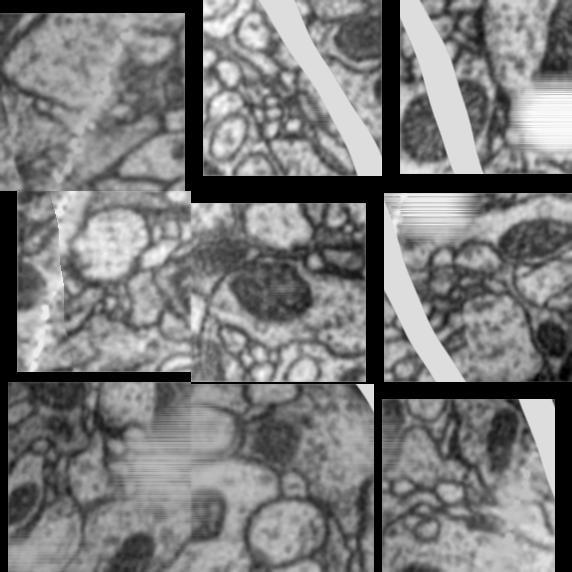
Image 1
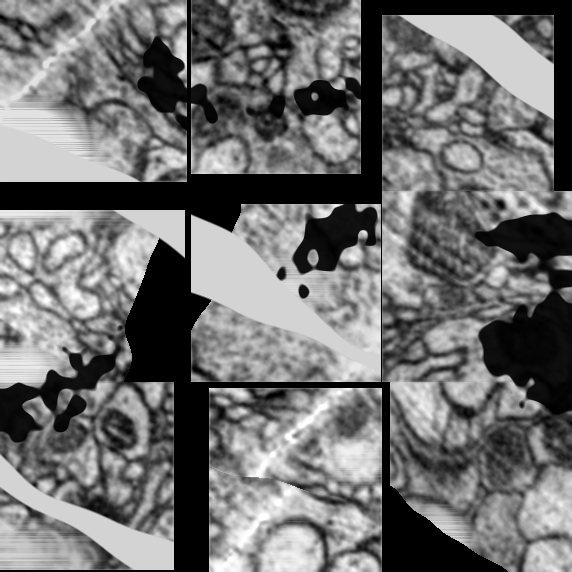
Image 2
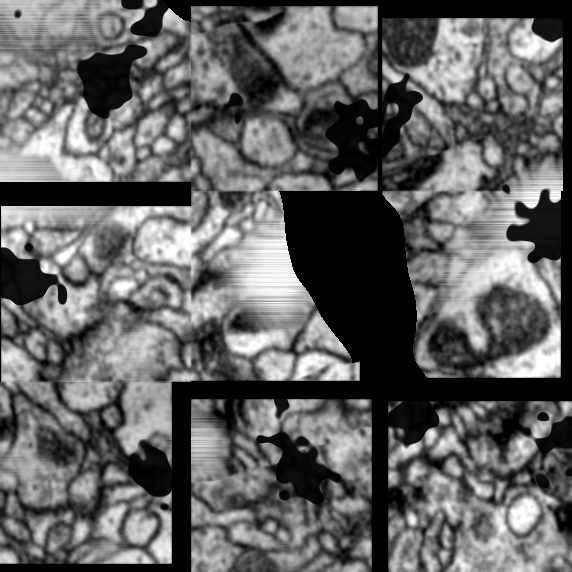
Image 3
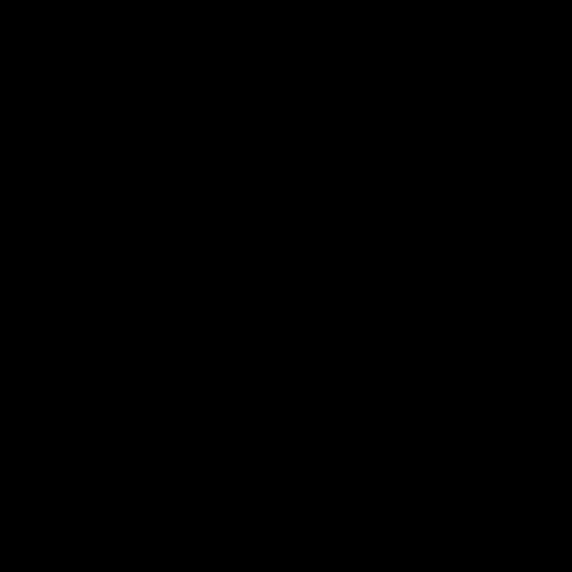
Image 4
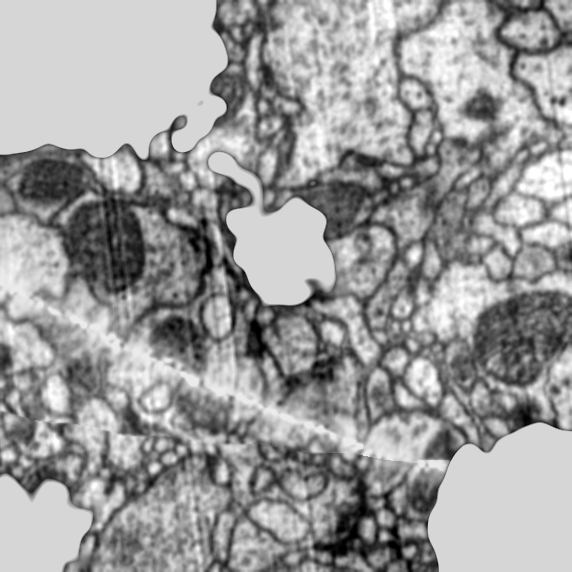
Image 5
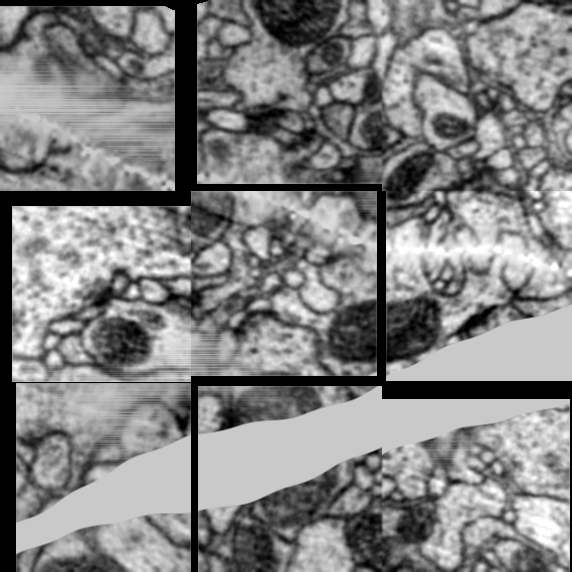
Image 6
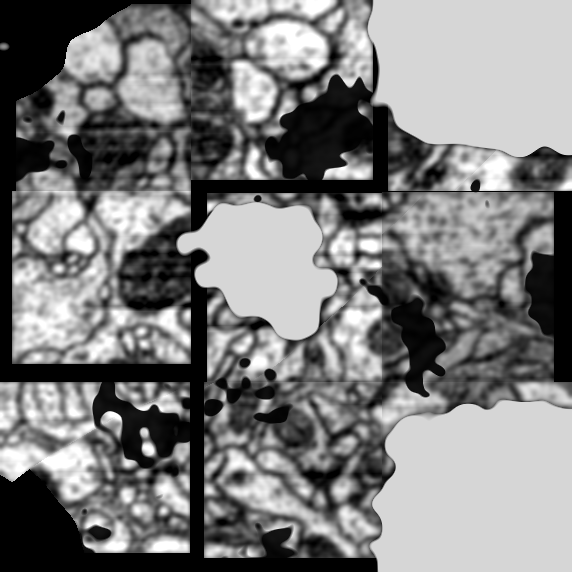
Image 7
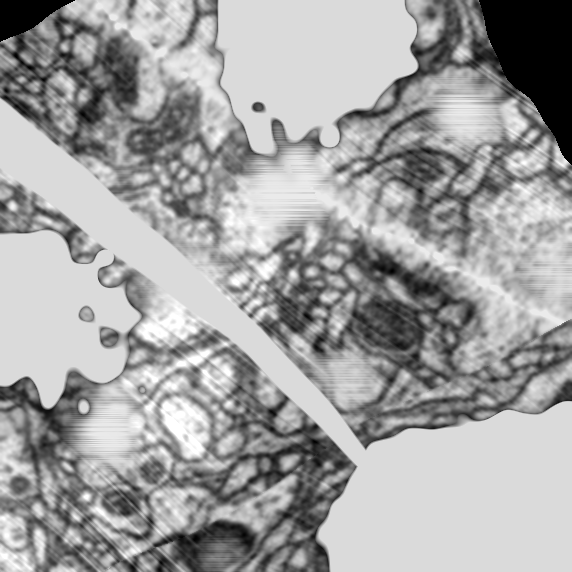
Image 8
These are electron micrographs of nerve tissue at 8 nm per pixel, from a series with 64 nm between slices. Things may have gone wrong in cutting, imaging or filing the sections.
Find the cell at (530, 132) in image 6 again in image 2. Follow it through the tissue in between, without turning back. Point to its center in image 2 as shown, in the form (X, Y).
(167, 491)

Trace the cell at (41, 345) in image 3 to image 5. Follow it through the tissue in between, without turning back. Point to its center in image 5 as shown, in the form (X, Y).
(424, 120)

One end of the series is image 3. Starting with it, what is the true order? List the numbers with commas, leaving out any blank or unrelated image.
3, 8, 2, 5, 6, 7, 1

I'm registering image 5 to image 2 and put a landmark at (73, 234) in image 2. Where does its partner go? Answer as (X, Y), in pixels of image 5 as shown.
(299, 519)

